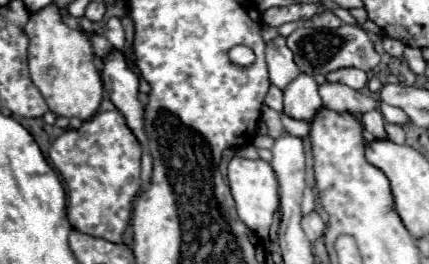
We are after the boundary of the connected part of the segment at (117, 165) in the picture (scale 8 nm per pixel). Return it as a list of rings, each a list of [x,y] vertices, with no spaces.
[[[117,110],[101,112],[85,120],[79,128],[65,130],[51,144],[49,158],[69,188],[67,216],[73,228],[121,244],[123,232],[131,220],[133,200],[141,190],[141,146],[127,128],[123,116]]]

